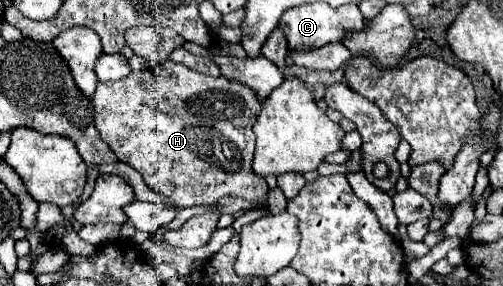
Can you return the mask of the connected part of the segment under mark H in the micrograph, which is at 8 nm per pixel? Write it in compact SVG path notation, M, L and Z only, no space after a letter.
M168 59L156 67L132 71L122 81L98 83L92 103L94 125L102 141L110 145L122 163L134 167L156 193L170 197L174 207L206 207L222 197L242 197L250 203L266 205L270 191L266 179L252 173L252 125L262 109L262 101L252 87L224 77L210 77Z

